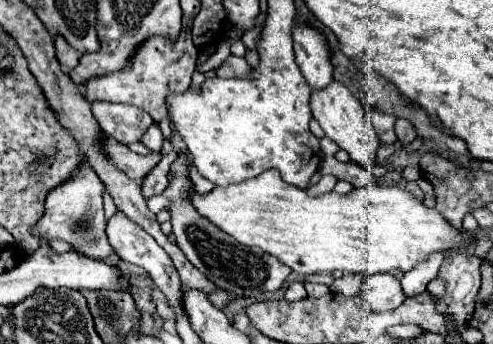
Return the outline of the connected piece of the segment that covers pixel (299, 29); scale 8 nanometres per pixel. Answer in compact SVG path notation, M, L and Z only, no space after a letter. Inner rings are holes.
M298 23L294 27L294 51L296 63L312 89L326 89L332 81L332 65L328 45L322 33L310 25Z

